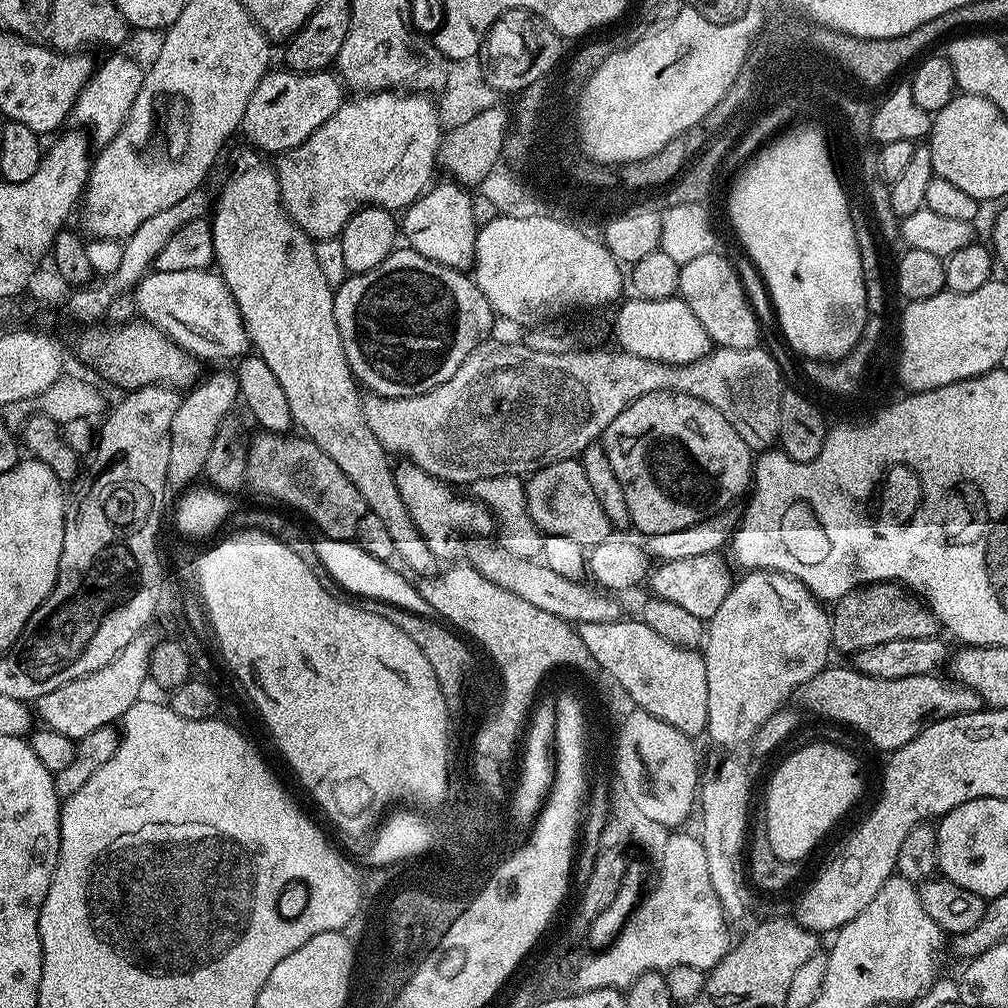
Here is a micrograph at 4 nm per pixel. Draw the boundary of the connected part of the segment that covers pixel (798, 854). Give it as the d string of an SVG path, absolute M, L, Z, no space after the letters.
M804 744L797 752L792 752L776 769L772 772L772 777L768 780L768 793L764 796L764 828L762 828L763 835L768 836L770 840L770 847L778 858L790 860L795 862L803 861L803 856L808 856L816 848L816 843L851 810L856 804L856 799L860 796L860 764L847 752L844 748L839 748L836 744Z

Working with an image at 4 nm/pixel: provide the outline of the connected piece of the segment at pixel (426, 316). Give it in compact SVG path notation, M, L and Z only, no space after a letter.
M400 246L382 262L378 262L378 266L374 266L374 270L349 275L348 279L339 284L334 292L334 318L338 322L338 334L342 338L344 353L348 359L348 364L352 367L353 376L365 389L368 387L369 393L395 398L398 396L417 396L423 392L434 390L434 386L442 386L442 382L446 382L446 378L450 378L454 374L454 370L458 370L458 366L462 366L462 362L466 362L468 355L485 343L484 339L492 332L494 313L490 302L486 302L482 290L478 290L475 279L467 271L442 266L430 258L422 258L422 254L418 254L410 247Z

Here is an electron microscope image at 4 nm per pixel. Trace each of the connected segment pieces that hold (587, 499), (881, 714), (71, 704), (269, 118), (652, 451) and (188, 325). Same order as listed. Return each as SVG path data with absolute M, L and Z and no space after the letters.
M579 459L559 460L527 477L524 485L526 506L530 518L541 533L562 538L574 538L574 542L593 546L609 539L612 523L606 518L590 482L586 482L586 470L582 470Z
M829 666L823 668L810 682L800 685L794 693L795 703L800 703L808 712L816 716L829 716L856 732L861 732L870 743L876 748L885 748L885 753L891 754L897 748L906 746L915 736L922 734L926 726L937 724L940 720L948 720L952 716L961 716L971 712L981 711L985 707L984 699L966 685L957 682L955 679L943 680L943 675L933 674L930 676L915 676L914 678L874 678L861 672L855 667L835 668Z
M145 630L137 634L133 640L126 642L122 650L102 670L94 670L88 676L79 676L58 690L50 690L50 694L42 694L34 701L34 712L39 723L62 734L72 741L82 739L90 730L98 730L107 724L115 725L130 710L130 706L141 699L144 684L149 683L148 667L154 637L151 631Z
M269 70L254 86L254 94L250 94L250 102L246 102L246 114L242 132L256 148L264 152L283 154L294 146L306 142L334 110L345 99L346 92L342 87L339 75L331 71L322 72L289 72L287 70Z
M651 392L638 398L633 404L626 406L626 410L622 410L622 414L614 418L614 422L610 422L610 426L604 431L602 443L606 458L610 458L610 466L614 466L614 474L618 474L618 482L622 482L622 490L626 493L626 506L630 506L632 528L644 536L666 534L670 530L686 530L686 526L694 526L694 522L705 520L716 512L733 507L737 503L736 499L749 491L754 475L754 453L746 446L746 442L742 442L738 430L734 430L734 426L730 426L730 422L726 422L726 418L722 418L722 414L714 410L714 406L693 396L687 396L685 392Z
M198 270L149 271L134 289L136 312L153 328L162 329L179 348L197 361L232 360L245 355L250 345L244 323L234 302L234 294L219 271Z

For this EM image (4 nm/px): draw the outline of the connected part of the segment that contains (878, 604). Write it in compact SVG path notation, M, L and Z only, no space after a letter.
M895 583L866 584L855 588L831 609L832 646L838 653L855 654L878 642L894 642L894 638L930 638L941 631L940 621L919 596Z

